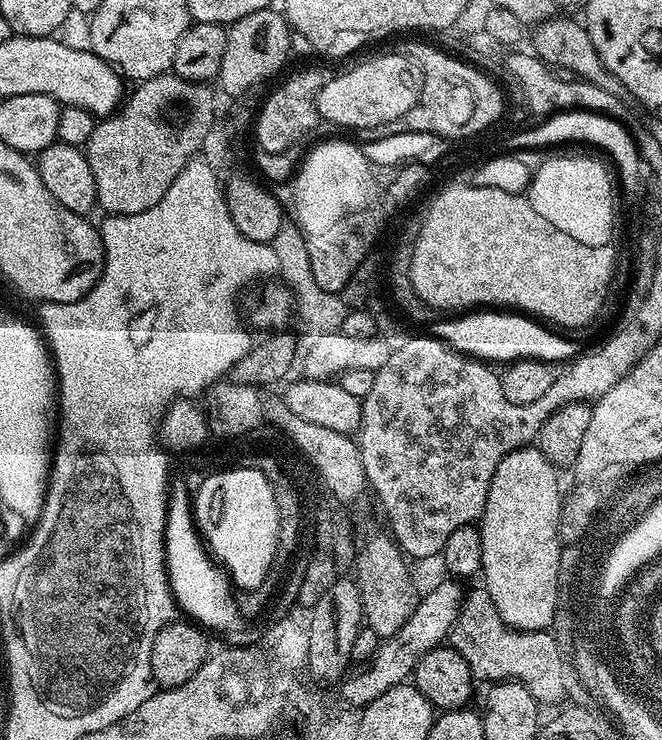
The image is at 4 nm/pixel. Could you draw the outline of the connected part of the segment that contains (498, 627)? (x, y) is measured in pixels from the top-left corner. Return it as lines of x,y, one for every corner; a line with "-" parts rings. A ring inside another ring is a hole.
476,586
473,592
465,595
460,613
452,627
450,646
462,658
466,658
466,666
470,666
473,677
477,681
499,682
516,680
541,705
552,704
564,692
564,660
562,650
553,646
545,631
519,632
511,628
498,614
490,594
483,587

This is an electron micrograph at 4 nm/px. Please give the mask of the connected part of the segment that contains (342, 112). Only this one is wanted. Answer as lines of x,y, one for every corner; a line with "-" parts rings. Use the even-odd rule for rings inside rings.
397,54
376,56
365,64
356,64
349,72
333,75
332,80
321,88
317,106
320,120
341,124
344,128
355,130
366,126
384,125
402,118
406,110
416,105
420,96
420,76
406,57
-
413,72
413,73
412,73

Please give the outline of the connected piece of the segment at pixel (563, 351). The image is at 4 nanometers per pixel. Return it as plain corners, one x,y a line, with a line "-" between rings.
476,310
461,316
464,317
433,321
430,332
436,339
443,340
449,347
473,359
498,364
514,360
544,360
558,364
575,359
582,350
576,341
568,340
554,333
557,331
547,325
518,312

